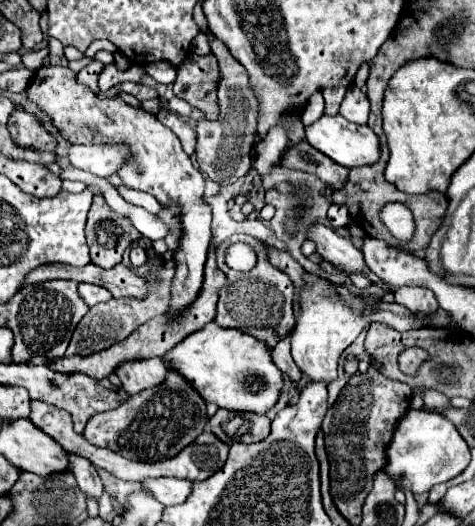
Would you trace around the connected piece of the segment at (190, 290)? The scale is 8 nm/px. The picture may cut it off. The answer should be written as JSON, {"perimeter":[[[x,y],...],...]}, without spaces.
{"perimeter":[[[61,65],[41,67],[33,73],[27,87],[29,99],[37,103],[63,133],[69,143],[119,143],[125,141],[131,147],[131,159],[119,171],[123,183],[131,189],[151,193],[163,209],[177,209],[181,225],[181,239],[173,249],[175,277],[171,281],[171,299],[165,311],[167,319],[177,319],[199,297],[203,287],[203,265],[207,259],[211,239],[211,205],[203,199],[205,177],[193,167],[189,155],[181,149],[177,135],[161,125],[153,113],[131,107],[121,99],[97,99],[95,93],[75,81],[75,73]]]}

